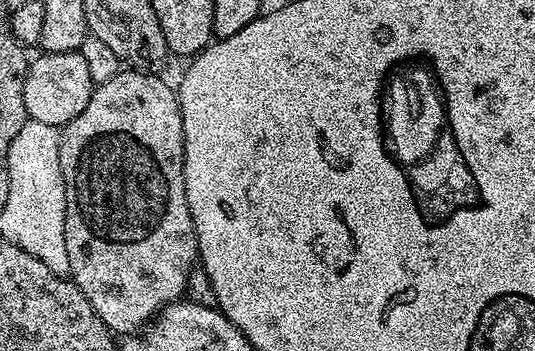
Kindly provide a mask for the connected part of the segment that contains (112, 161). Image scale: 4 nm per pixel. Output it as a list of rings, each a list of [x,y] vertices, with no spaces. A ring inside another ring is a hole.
[[[135,67],[121,68],[118,75],[114,75],[114,79],[110,79],[106,83],[95,86],[90,95],[90,103],[86,103],[86,107],[82,107],[82,111],[78,115],[74,115],[74,119],[70,119],[67,125],[63,126],[60,134],[60,166],[62,167],[62,179],[66,187],[66,219],[64,220],[64,234],[66,235],[66,251],[70,255],[70,279],[82,291],[82,295],[86,295],[86,299],[90,303],[90,307],[94,307],[94,311],[98,315],[98,319],[102,319],[102,323],[106,328],[116,335],[136,335],[143,330],[144,326],[160,312],[172,304],[173,301],[179,301],[184,297],[184,288],[186,287],[186,275],[198,261],[196,251],[196,232],[194,231],[194,223],[190,215],[190,207],[186,199],[186,183],[184,182],[184,128],[182,127],[182,111],[180,110],[180,98],[177,90],[172,89],[160,77],[155,77],[155,72],[141,71]]]

